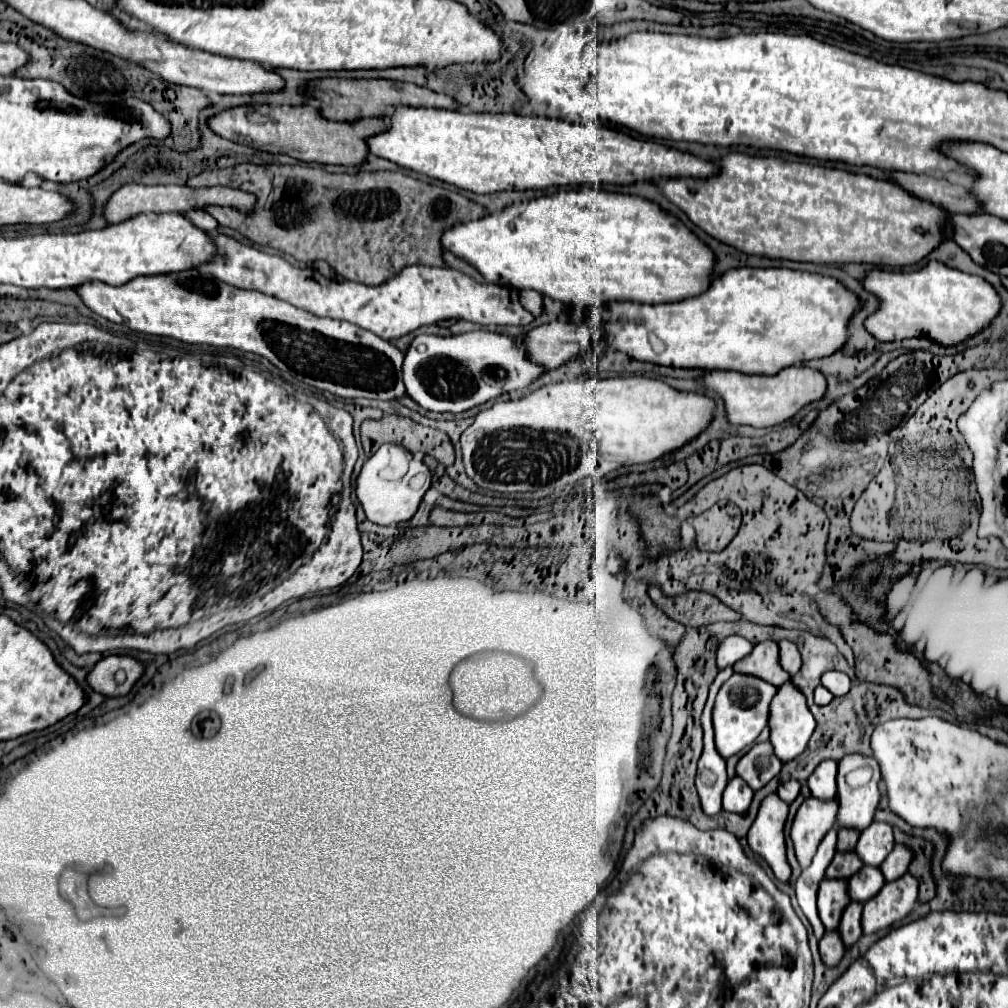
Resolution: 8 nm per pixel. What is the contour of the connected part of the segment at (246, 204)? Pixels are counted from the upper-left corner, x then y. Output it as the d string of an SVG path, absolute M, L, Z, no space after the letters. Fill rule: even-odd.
M123 185L117 189L105 203L103 207L103 217L107 223L121 223L137 213L181 213L189 211L195 207L205 207L205 205L229 205L237 207L241 211L251 211L255 203L255 197L251 193L243 193L239 189L229 189L229 187L199 187L191 189L185 185Z

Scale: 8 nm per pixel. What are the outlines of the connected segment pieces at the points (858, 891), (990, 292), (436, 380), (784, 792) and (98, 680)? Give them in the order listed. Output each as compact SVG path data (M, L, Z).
M861 867L849 881L847 881L847 891L851 901L857 903L865 903L871 897L877 895L877 891L881 891L881 887L885 885L885 879L879 871L879 867Z
M929 261L917 271L871 269L861 285L879 301L877 311L865 319L865 329L879 341L929 335L943 345L955 345L989 325L1001 305L999 295L985 279L955 271L939 261Z
M471 331L453 337L417 335L403 359L407 395L427 411L463 413L501 393L523 389L545 369L527 361L517 339L493 331Z
M791 779L791 781L787 781L787 783L783 783L783 785L779 785L779 789L777 789L777 795L785 801L785 803L793 803L795 801L795 797L799 795L799 781L795 781L795 779Z
M109 655L87 673L87 683L105 697L121 697L131 691L133 683L143 675L143 669L145 667L131 657Z

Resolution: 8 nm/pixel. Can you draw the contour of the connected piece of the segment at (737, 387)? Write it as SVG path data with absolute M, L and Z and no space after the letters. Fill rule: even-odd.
M793 365L781 369L777 375L743 375L737 371L709 371L699 377L699 383L717 393L725 403L725 417L731 425L773 427L785 419L791 419L803 405L821 399L827 383L825 377L809 367Z

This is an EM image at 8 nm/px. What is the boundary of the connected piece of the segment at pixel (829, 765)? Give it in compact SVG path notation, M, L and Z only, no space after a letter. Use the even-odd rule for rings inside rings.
M823 761L809 777L807 785L811 789L811 795L821 801L833 801L835 799L835 775L837 775L837 763L835 761Z

